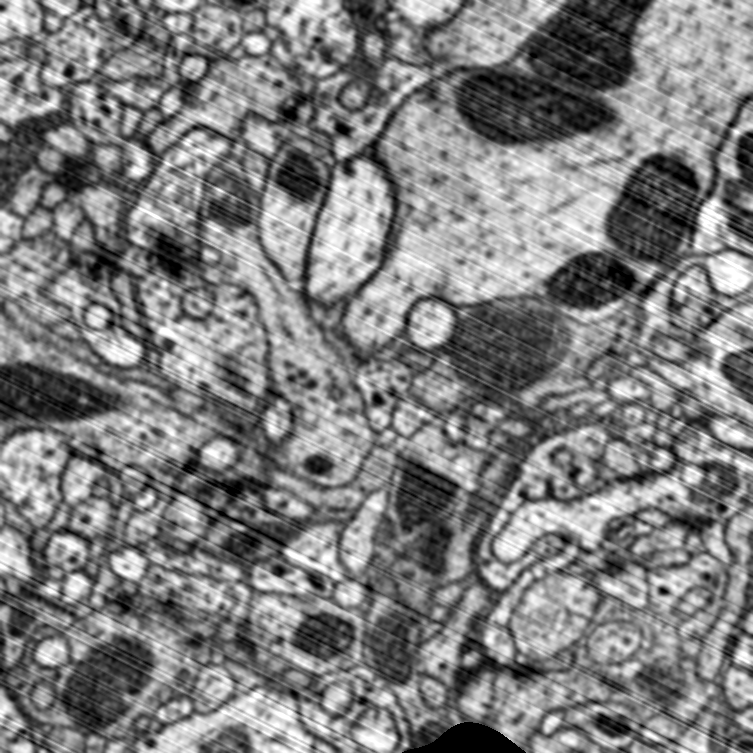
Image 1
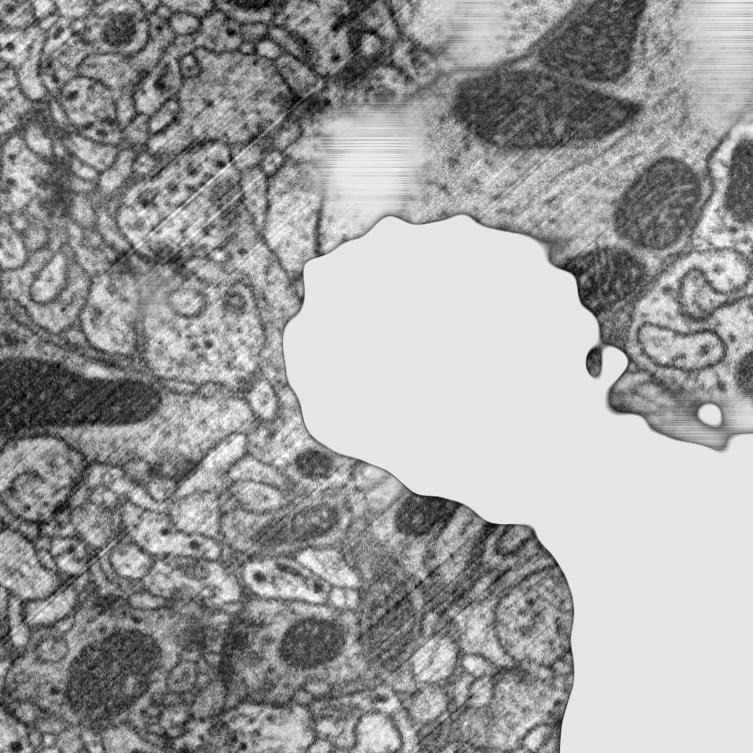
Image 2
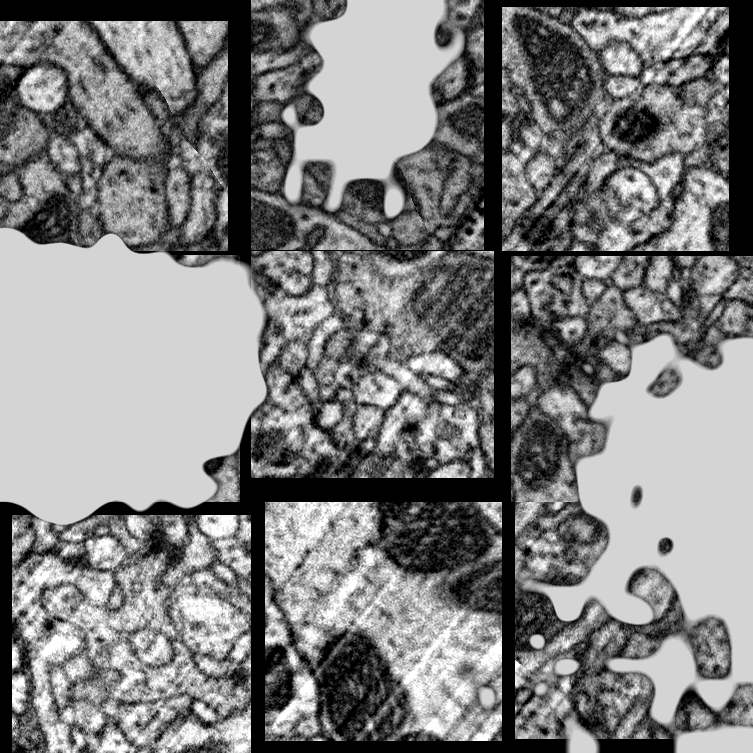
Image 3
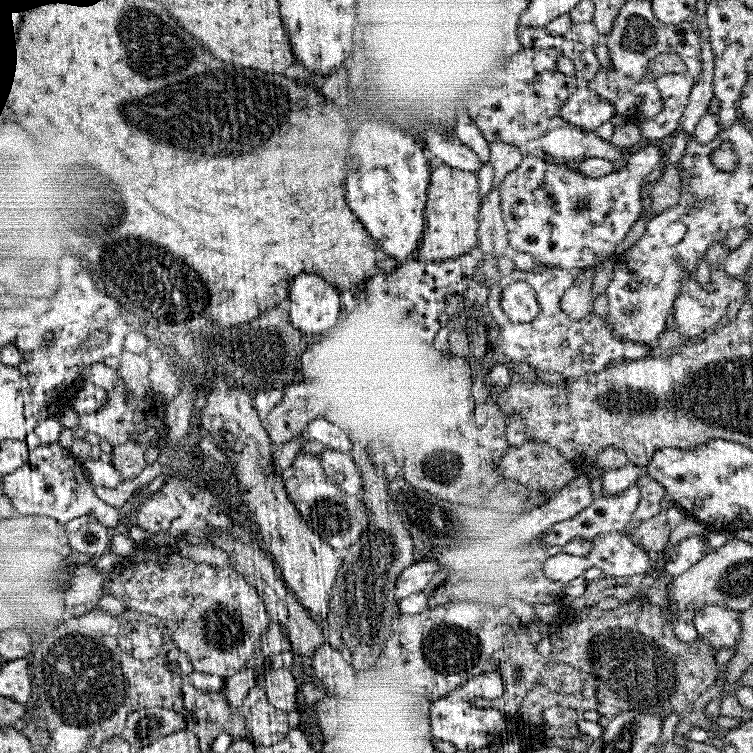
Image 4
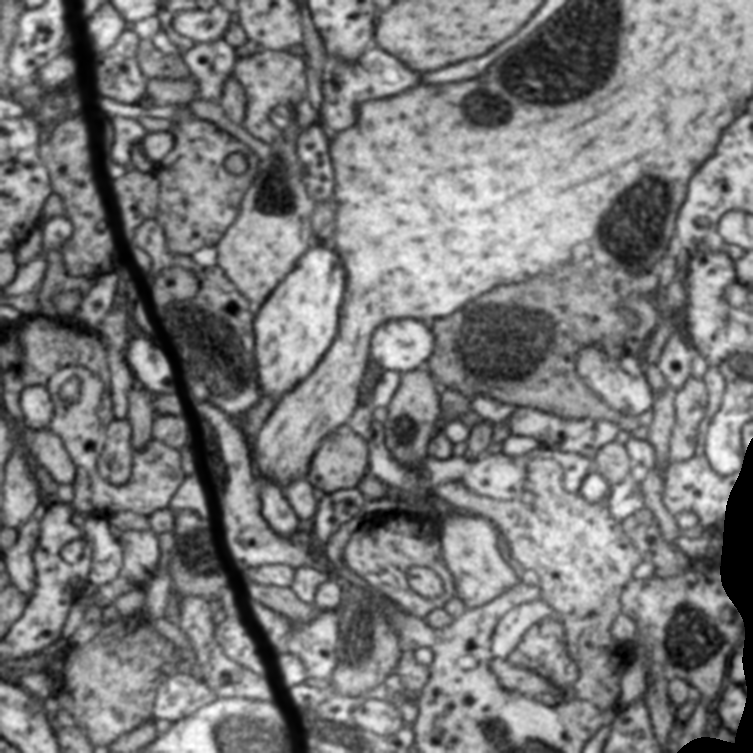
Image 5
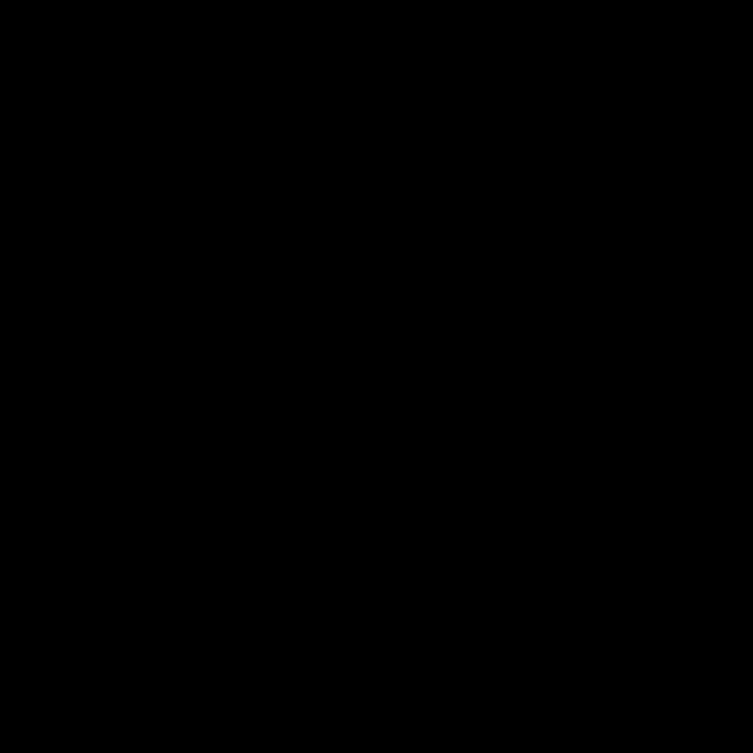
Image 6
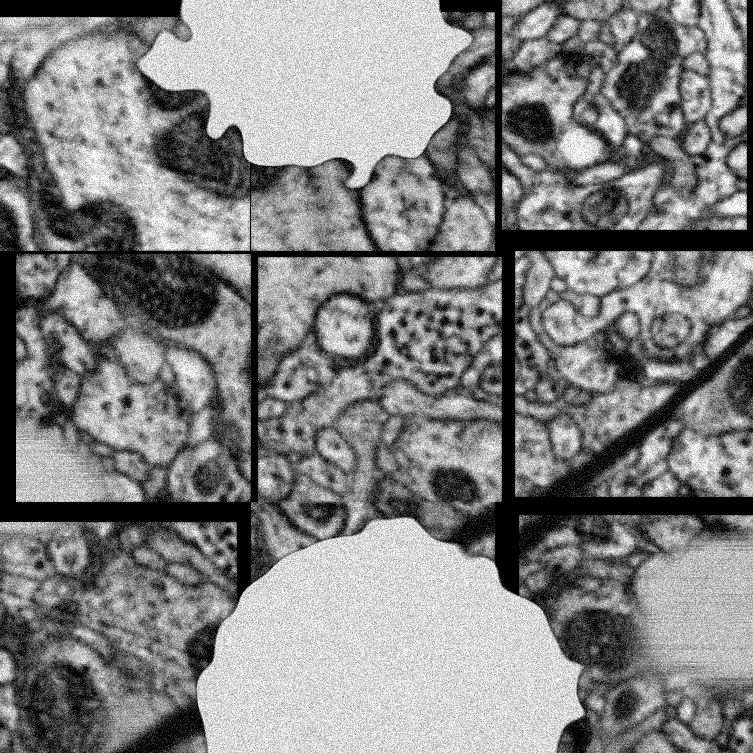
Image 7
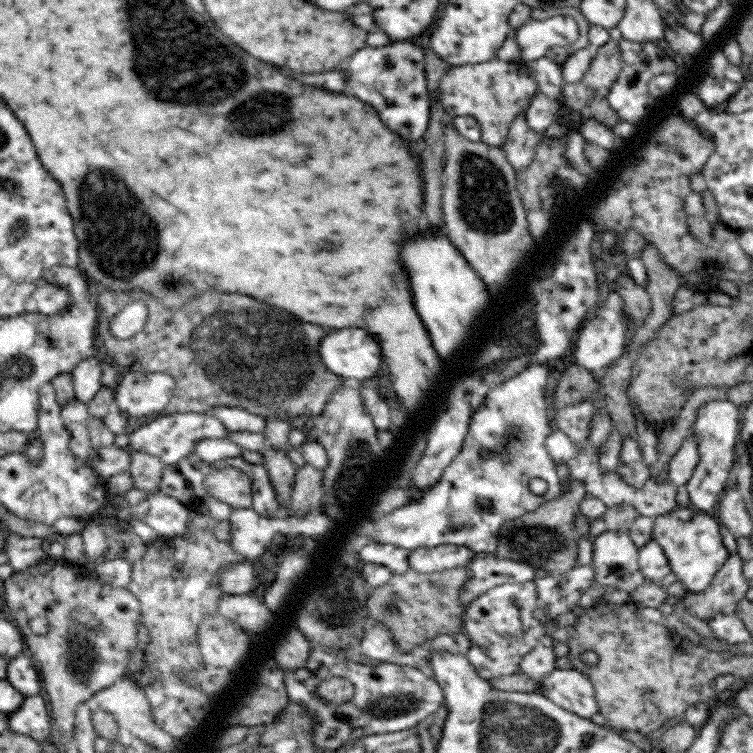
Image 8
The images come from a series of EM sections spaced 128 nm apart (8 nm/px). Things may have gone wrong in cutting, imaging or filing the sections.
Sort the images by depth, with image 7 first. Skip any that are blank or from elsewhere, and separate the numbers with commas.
7, 4, 2, 1, 3, 8, 5

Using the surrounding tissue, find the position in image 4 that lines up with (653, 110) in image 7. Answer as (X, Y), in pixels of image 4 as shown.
(634, 107)

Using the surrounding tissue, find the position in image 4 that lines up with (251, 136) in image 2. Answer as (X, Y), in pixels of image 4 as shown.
(501, 136)

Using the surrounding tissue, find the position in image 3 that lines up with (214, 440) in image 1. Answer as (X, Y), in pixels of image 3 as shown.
(557, 689)

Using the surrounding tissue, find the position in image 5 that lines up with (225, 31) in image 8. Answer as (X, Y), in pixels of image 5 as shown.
(526, 27)

